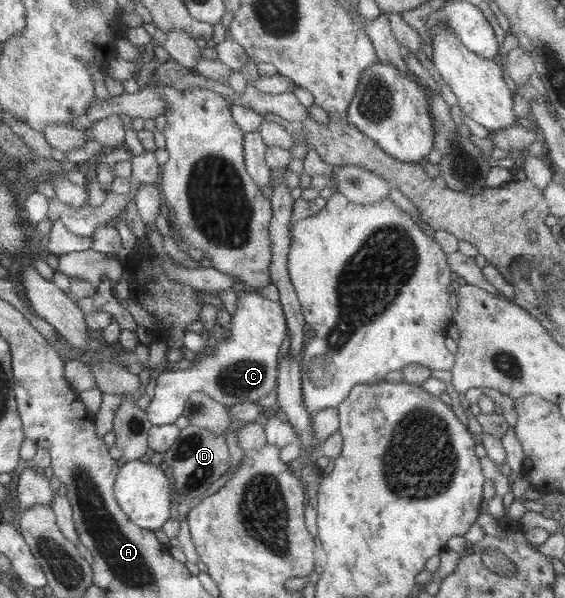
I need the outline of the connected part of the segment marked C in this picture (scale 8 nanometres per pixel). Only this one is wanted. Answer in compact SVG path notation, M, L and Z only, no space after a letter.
M257 290L251 293L237 294L236 312L231 316L230 334L227 339L220 339L216 347L206 347L203 354L199 354L194 365L189 369L172 371L163 370L157 377L156 394L145 410L148 420L153 425L167 425L175 422L183 415L185 403L194 392L202 392L211 400L227 406L242 402L258 402L276 390L278 350L286 336L287 321L281 305L272 299L262 297Z

